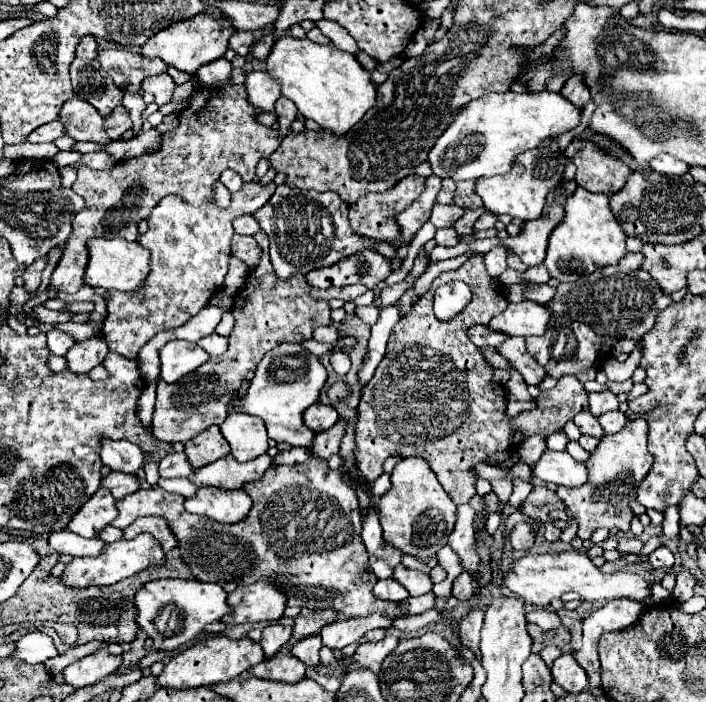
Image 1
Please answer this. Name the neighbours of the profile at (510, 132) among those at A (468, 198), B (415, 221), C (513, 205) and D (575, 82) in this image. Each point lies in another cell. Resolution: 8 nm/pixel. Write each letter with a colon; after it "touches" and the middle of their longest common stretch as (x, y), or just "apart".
A: touches (465, 180)
B: touches (437, 176)
C: touches (511, 167)
D: touches (569, 101)

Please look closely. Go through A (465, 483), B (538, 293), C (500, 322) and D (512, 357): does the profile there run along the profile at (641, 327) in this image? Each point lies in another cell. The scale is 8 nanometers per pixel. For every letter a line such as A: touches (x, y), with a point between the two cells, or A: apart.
A: touches (573, 376)
B: touches (552, 298)
C: touches (546, 326)
D: touches (534, 357)

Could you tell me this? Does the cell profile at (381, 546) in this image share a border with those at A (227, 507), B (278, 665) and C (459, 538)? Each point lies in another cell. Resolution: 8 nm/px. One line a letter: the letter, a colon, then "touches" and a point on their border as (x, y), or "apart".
A: apart
B: apart
C: apart

